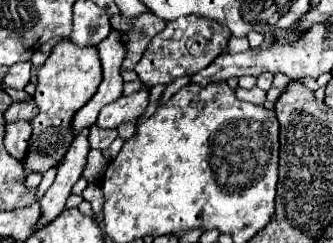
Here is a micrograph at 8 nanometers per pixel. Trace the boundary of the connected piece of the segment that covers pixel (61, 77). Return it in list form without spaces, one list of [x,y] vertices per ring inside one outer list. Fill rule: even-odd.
[[[64,38],[54,48],[44,66],[38,70],[38,86],[34,94],[34,102],[38,104],[40,112],[32,120],[32,140],[28,148],[28,156],[24,160],[26,172],[38,170],[46,172],[52,166],[58,166],[72,144],[70,120],[72,116],[96,94],[96,88],[102,82],[102,64],[98,58],[98,48],[80,48],[72,44],[72,40]]]

